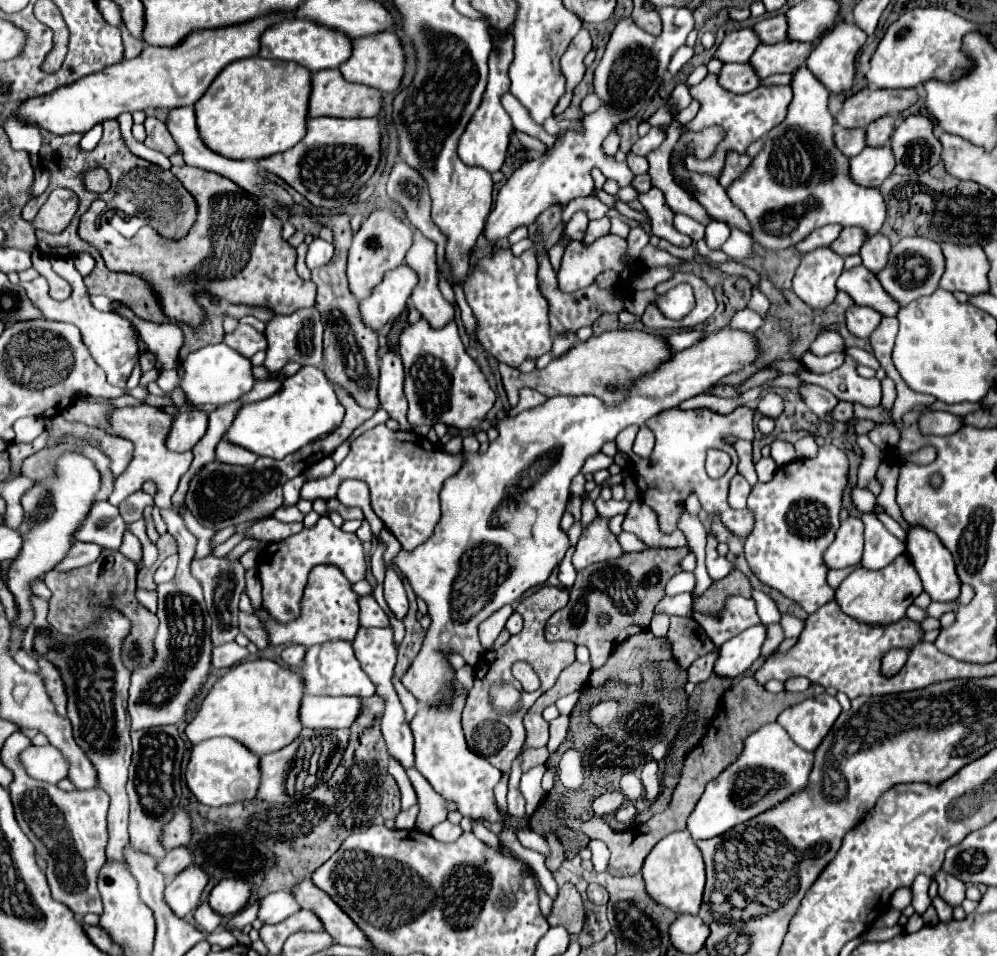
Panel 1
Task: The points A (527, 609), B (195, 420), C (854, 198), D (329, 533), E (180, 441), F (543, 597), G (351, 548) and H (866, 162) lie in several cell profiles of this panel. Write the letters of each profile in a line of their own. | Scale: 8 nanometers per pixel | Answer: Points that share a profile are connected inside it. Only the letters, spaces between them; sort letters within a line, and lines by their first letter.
A F
B E
C
D G
H

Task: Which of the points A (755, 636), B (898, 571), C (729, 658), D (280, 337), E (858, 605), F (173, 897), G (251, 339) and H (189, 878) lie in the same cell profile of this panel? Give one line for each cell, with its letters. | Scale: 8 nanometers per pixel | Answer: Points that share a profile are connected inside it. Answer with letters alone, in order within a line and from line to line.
A C
B E
D
F H
G

